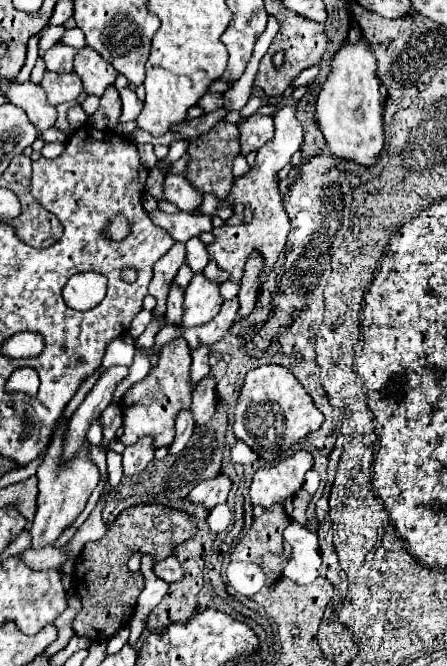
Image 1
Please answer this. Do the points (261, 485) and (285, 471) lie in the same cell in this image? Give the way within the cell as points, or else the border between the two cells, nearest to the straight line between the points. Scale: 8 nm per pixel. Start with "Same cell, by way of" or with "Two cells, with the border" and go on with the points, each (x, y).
Same cell, by way of (278, 478)

